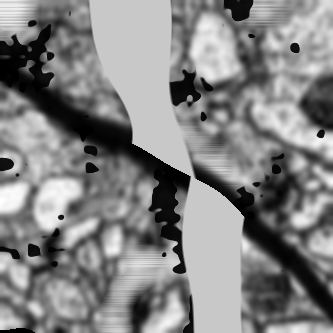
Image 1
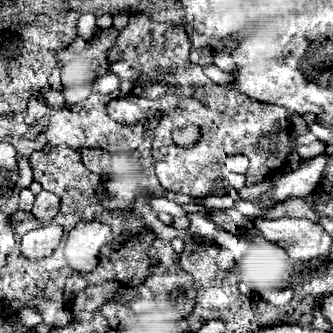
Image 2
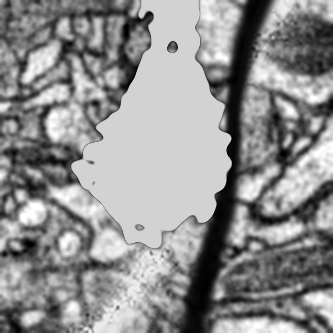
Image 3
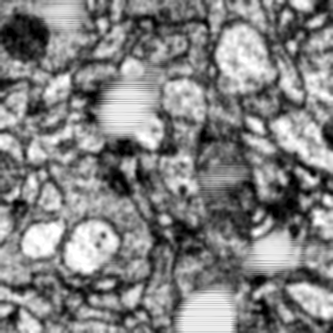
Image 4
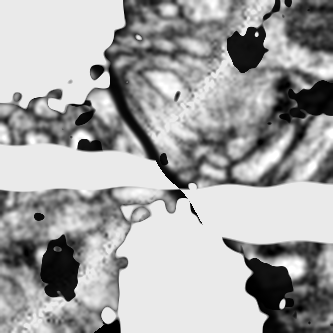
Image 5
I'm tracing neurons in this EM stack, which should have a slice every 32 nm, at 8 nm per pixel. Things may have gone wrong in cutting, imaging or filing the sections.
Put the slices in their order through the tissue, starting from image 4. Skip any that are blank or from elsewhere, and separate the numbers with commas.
4, 1, 2, 5, 3

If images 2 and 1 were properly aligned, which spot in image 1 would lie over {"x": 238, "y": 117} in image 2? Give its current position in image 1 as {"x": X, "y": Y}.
{"x": 243, "y": 149}

